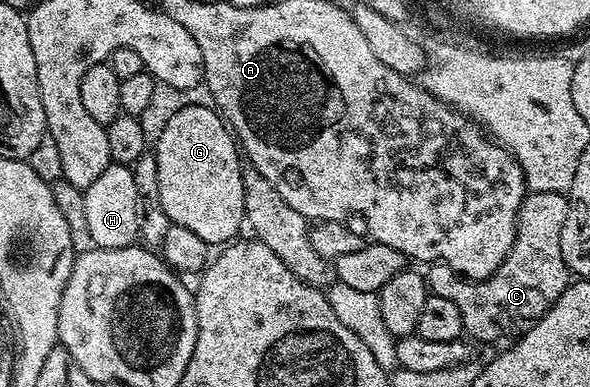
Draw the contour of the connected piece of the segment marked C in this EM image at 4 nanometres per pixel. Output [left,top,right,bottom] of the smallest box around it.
[425,192,573,343]

